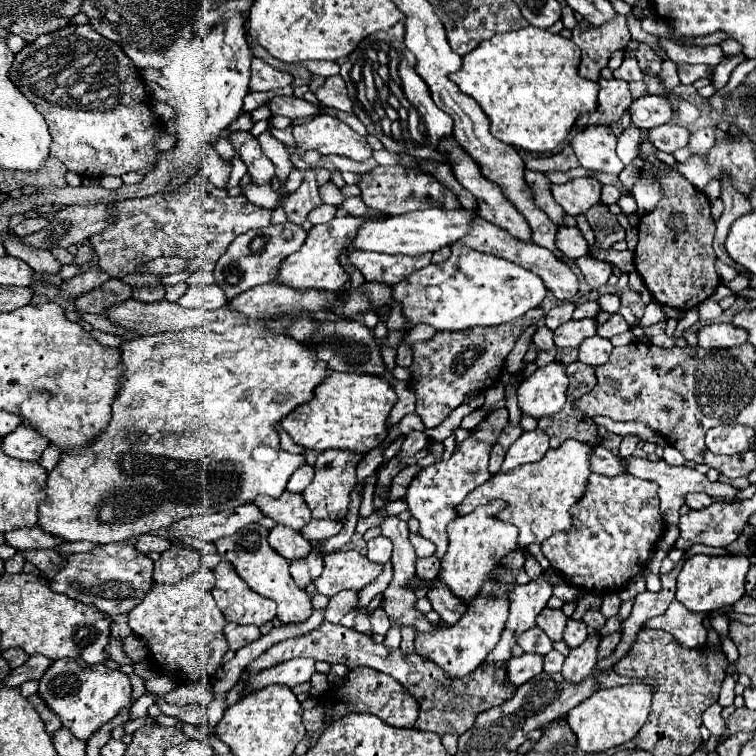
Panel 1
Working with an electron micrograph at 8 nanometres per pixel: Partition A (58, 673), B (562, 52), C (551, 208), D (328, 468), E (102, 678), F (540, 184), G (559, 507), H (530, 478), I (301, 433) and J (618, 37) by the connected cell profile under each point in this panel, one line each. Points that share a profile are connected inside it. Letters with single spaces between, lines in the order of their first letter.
A E
B
C F
D
G H
I
J

